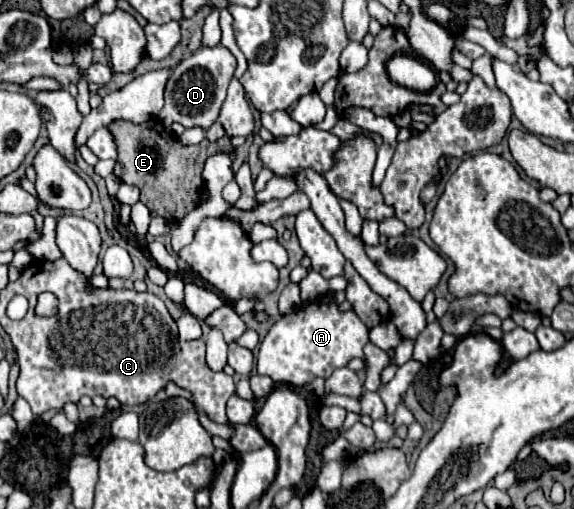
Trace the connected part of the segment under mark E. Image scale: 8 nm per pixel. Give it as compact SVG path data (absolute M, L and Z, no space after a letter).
M114 121L110 125L110 131L118 145L118 165L116 175L128 183L136 185L140 189L140 201L150 209L152 217L164 217L166 221L180 221L184 219L196 205L200 205L200 193L204 187L202 171L204 163L210 155L216 153L230 153L234 159L234 147L230 143L230 137L224 135L220 141L208 141L204 139L198 145L182 145L174 135L164 137L164 129L160 121L148 121L146 125L136 125L130 121Z

